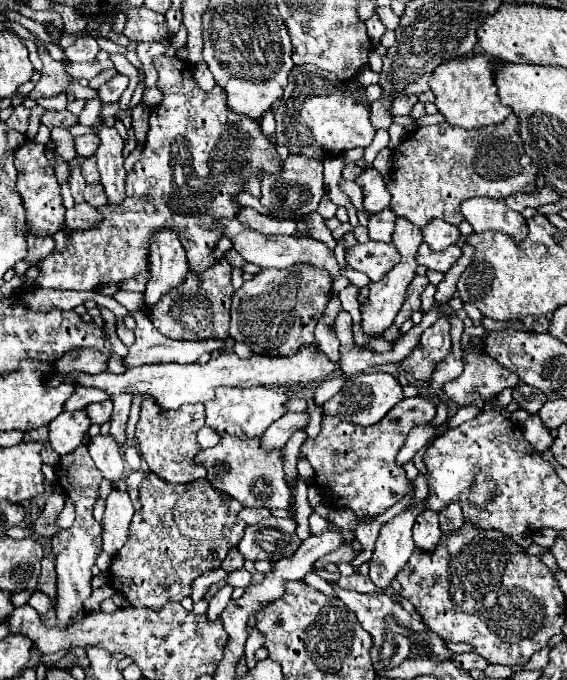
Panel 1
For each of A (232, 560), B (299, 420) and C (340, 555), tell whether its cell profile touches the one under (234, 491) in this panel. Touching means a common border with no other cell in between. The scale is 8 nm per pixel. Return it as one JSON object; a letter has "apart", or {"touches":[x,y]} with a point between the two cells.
{"A":"apart","B":{"touches":[266,449]},"C":"apart"}

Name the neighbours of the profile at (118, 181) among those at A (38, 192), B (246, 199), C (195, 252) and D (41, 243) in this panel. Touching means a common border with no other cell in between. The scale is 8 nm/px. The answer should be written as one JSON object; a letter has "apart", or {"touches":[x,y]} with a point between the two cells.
{"A":"apart","B":"apart","C":{"touches":[125,194]},"D":"apart"}

